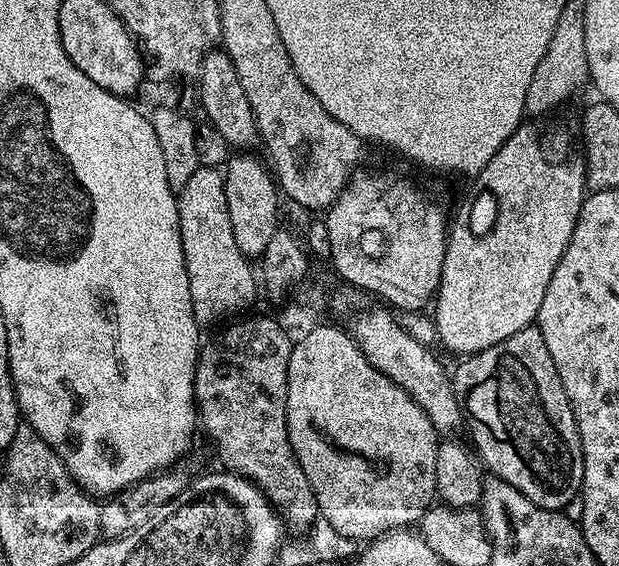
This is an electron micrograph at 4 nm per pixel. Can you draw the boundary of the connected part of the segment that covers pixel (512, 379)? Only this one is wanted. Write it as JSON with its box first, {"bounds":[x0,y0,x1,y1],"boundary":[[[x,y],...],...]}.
{"bounds":[451,325,583,511],"boundary":[[[538,325],[521,328],[521,332],[513,332],[509,340],[501,340],[501,344],[493,344],[493,348],[485,348],[460,362],[463,363],[451,374],[451,383],[463,410],[465,430],[475,441],[480,463],[494,477],[505,480],[533,500],[535,506],[562,511],[582,491],[583,449],[569,396],[565,396],[561,376],[557,376],[553,356],[549,356],[549,348],[545,348],[545,336],[541,336]]]}

